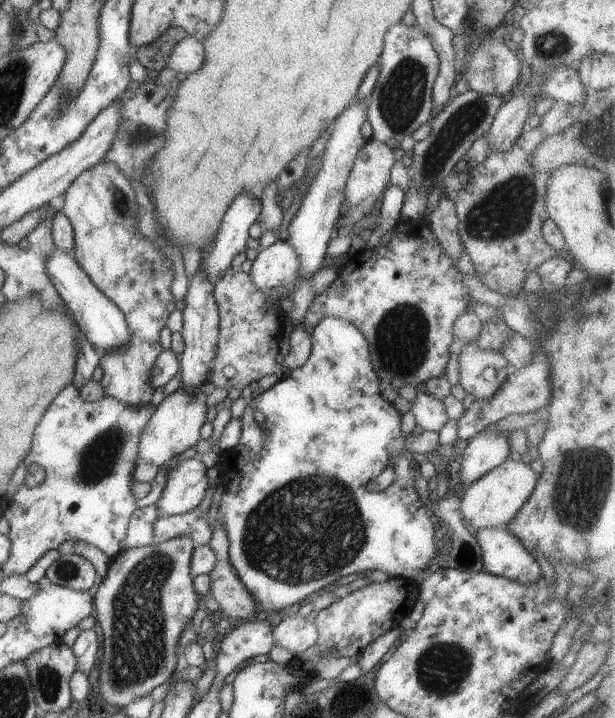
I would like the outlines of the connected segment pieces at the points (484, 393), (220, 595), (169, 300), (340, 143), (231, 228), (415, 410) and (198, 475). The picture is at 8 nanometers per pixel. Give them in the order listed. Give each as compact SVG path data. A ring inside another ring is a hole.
M476 343L464 345L458 356L459 385L475 399L487 399L493 395L512 370L506 357L500 351L485 349Z
M218 519L209 545L217 558L214 568L209 572L211 598L218 602L220 612L227 614L230 618L240 618L243 621L254 618L256 614L254 599L237 575L232 573L233 566L229 561L229 540L221 525L221 519Z
M100 161L88 171L84 171L72 181L68 190L61 198L61 212L69 218L74 236L75 247L73 257L84 269L88 278L102 290L102 294L122 311L131 332L131 339L125 347L114 349L101 354L99 366L102 367L103 376L99 383L106 395L123 400L129 405L147 405L152 400L153 386L150 386L149 374L154 366L157 356L163 351L159 341L159 332L166 327L167 316L174 311L175 298L170 291L170 284L174 278L172 262L164 258L164 254L144 238L136 224L138 224L138 204L132 184L126 180L124 173L110 161Z
M354 99L350 109L346 108L340 116L337 116L330 127L327 145L323 150L321 167L317 176L310 184L309 189L303 196L300 208L288 226L288 238L285 240L299 258L298 278L302 281L311 276L323 266L327 254L326 248L332 240L336 222L339 219L342 202L345 201L345 186L350 176L351 168L358 152L366 142L360 133L360 127L364 124L367 116L369 102Z
M248 191L236 195L224 214L212 250L202 259L203 273L214 283L228 268L234 256L246 250L248 229L260 216L261 203Z
M424 386L419 388L416 398L411 402L411 405L412 414L414 414L417 423L425 431L438 433L448 419L450 419L444 403L432 394L429 394Z
M200 459L179 462L170 472L156 506L160 516L183 515L193 511L204 498L212 481L211 471Z

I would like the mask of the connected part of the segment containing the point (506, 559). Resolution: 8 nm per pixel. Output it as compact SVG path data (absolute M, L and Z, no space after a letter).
M508 529L473 531L483 552L486 572L532 584L542 576L540 566L525 544Z

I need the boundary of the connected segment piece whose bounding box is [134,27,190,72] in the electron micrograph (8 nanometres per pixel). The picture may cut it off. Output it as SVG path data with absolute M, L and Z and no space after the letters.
M170 28L152 44L136 49L134 54L136 54L144 68L160 72L167 67L173 48L188 36L190 35L183 28Z

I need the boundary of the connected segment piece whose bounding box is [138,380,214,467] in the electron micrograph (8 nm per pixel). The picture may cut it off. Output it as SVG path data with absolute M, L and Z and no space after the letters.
M208 380L208 384L204 385L197 395L192 396L184 387L180 386L175 392L165 396L140 435L139 458L160 467L169 462L168 460L172 456L177 456L194 446L201 439L200 428L208 420L206 398L213 389L210 380Z

